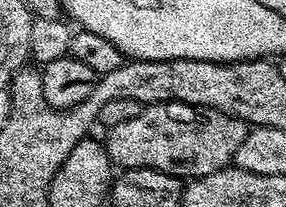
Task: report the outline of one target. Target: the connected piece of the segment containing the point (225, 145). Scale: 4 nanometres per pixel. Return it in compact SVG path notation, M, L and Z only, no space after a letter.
M173 100L167 104L145 105L136 118L109 125L110 133L104 136L104 143L111 165L119 169L147 168L179 178L197 178L231 167L247 131L248 126L240 118Z

